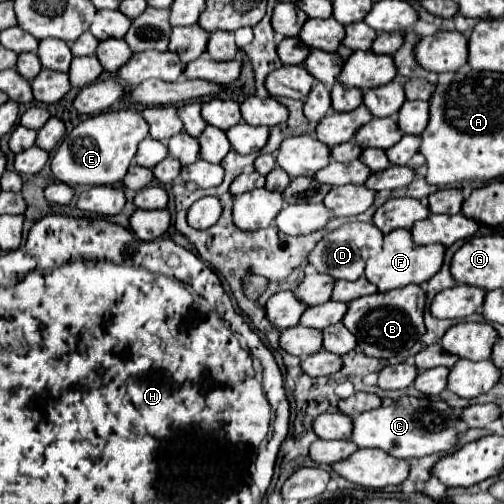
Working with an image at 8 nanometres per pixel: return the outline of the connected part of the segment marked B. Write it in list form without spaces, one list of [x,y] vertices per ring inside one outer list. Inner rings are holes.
[[[408,285],[402,289],[392,289],[386,293],[376,293],[368,297],[354,299],[348,305],[348,313],[344,315],[344,323],[350,333],[354,333],[358,347],[368,357],[388,359],[400,351],[410,349],[424,335],[424,309],[426,309],[426,293],[420,285]]]

